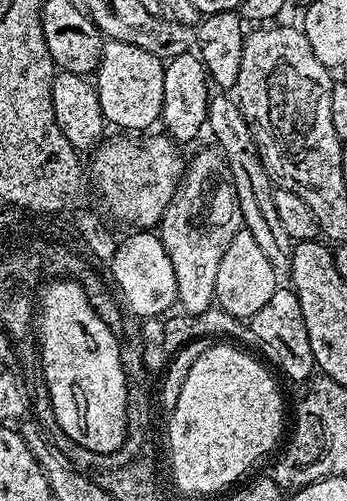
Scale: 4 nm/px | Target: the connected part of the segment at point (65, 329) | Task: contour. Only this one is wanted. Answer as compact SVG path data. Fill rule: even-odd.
M67 279L49 280L39 290L38 312L34 321L38 326L38 369L44 372L44 385L52 400L57 430L94 452L116 454L127 435L127 379L120 362L118 337L111 333L110 327L102 323L94 307L90 307L82 287Z

